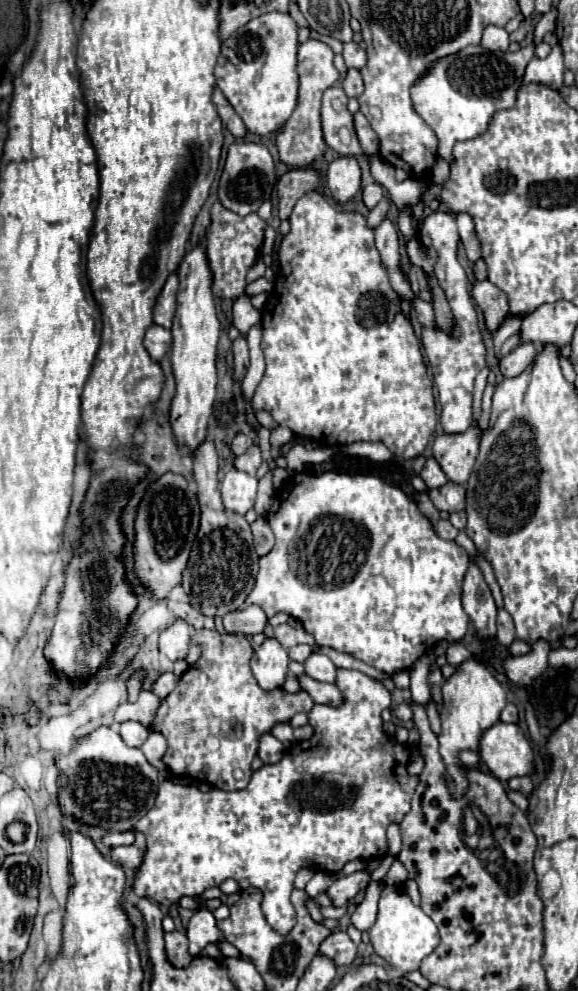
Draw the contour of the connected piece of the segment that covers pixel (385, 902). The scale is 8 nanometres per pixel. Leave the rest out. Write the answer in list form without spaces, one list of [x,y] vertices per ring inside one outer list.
[[[386,886],[382,890],[378,902],[378,918],[370,928],[370,942],[378,956],[382,956],[398,972],[418,970],[422,958],[426,958],[436,948],[438,940],[438,928],[432,918],[426,916],[420,906],[412,904],[410,896],[404,890],[396,886]]]

